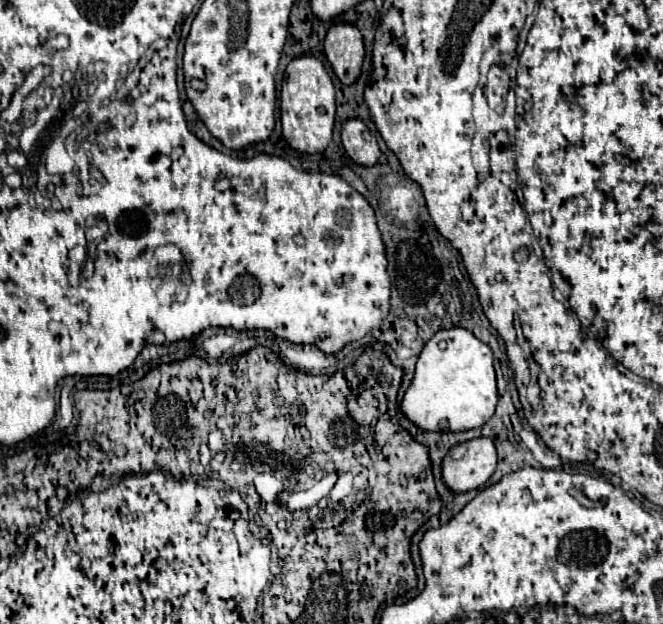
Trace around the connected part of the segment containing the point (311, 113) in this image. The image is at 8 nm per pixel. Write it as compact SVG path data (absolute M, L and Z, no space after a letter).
M313 55L295 57L287 69L281 87L281 125L287 143L301 153L323 151L333 135L335 123L335 87L323 63Z

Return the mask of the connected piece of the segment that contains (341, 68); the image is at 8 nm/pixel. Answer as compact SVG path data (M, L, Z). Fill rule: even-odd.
M335 23L325 37L325 55L333 65L337 79L351 85L361 75L365 57L361 31L351 23Z

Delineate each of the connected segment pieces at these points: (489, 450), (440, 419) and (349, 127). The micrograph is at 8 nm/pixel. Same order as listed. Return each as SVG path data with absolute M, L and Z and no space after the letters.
M475 437L459 443L443 459L443 481L455 491L473 491L489 481L497 465L497 451L491 439Z
M453 327L437 331L423 347L413 383L409 385L401 411L425 431L467 431L481 427L495 413L499 395L493 369L493 351L471 331Z
M347 119L341 129L341 141L347 155L359 165L375 165L381 151L369 129L359 119Z

